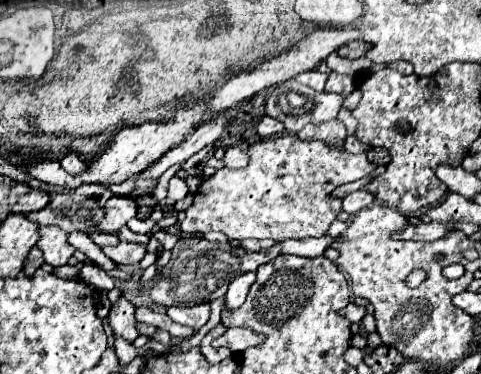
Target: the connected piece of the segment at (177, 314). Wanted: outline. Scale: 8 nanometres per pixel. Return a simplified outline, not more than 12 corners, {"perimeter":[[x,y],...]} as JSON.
{"perimeter":[[210,304],[168,308],[174,322],[198,332],[210,318]]}

